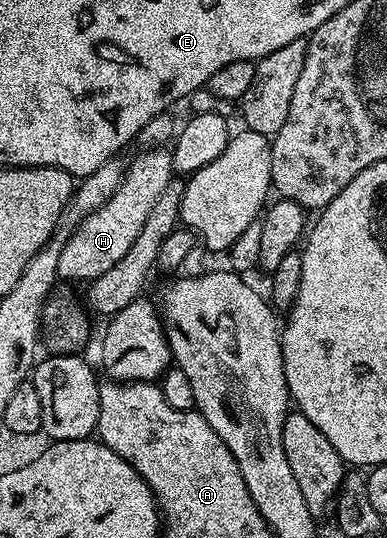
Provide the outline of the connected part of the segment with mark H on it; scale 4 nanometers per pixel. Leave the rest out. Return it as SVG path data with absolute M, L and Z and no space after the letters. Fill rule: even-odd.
M145 148L140 152L142 154L134 156L133 163L129 162L124 167L122 182L115 192L115 196L111 196L111 200L107 200L107 204L103 204L98 210L91 212L91 216L87 216L84 222L73 231L73 235L67 240L63 252L59 252L58 279L85 278L84 280L92 280L97 278L103 272L107 272L107 268L111 268L111 264L123 260L123 256L127 256L127 248L131 248L135 236L139 236L139 232L143 232L143 224L151 212L151 207L155 204L155 199L163 192L163 188L167 188L167 184L175 176L175 171L168 149Z

